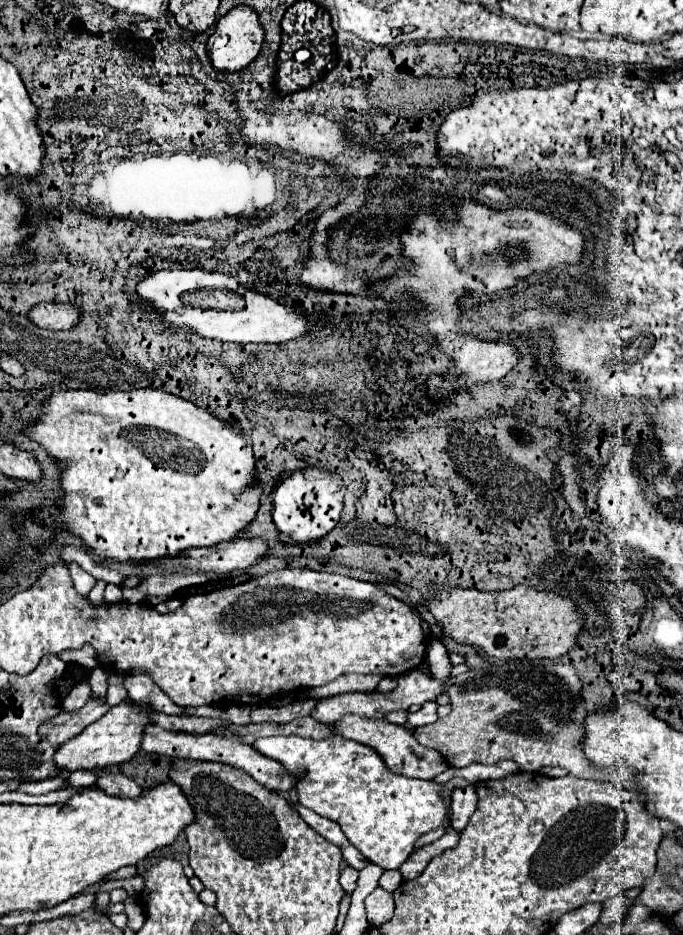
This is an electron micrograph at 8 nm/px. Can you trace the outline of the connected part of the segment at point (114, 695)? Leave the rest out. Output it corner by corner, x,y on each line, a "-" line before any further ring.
110,673
110,677
108,677
108,691
106,691
106,699
108,699
108,703
110,703
112,707
126,699
124,675
120,675
120,673

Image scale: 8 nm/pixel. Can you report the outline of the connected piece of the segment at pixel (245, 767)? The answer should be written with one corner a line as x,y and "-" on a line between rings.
148,725
144,729
144,739
142,739
142,751
146,753
158,753
166,757
182,757
182,759
198,759
198,761
218,761
218,763
228,763
232,767
238,767
246,773
250,773
258,783
272,791
290,791
296,785
296,779
284,771
284,767
276,759
268,759
266,755
260,755
254,751
252,745
240,743
236,737
224,737
218,733
206,733
206,735
196,735
196,733
186,733
186,731
168,731
158,725

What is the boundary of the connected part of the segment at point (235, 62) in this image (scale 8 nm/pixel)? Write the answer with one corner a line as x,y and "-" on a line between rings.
238,5
218,21
214,33
208,39
208,51
218,71
240,71
256,59
256,55
262,49
262,41
264,41
264,27
258,19
258,13
250,5

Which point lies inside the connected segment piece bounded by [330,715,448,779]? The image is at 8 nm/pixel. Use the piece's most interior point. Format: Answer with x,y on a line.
403,754

